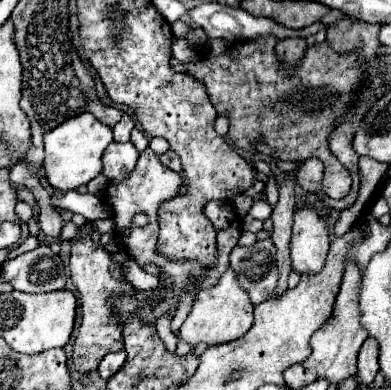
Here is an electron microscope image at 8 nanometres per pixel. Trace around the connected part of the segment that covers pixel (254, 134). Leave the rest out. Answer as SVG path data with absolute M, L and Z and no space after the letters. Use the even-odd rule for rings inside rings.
M274 36L236 42L222 56L208 56L208 52L202 52L196 64L186 66L192 76L206 84L216 112L228 118L228 136L238 148L252 150L252 140L264 138L270 148L278 150L280 160L294 162L310 156L322 160L322 190L330 198L340 200L348 194L352 178L330 152L328 134L334 128L336 118L348 112L354 90L364 74L364 64L358 56L336 54L322 42L306 50L298 68L284 70L276 60L274 44Z

